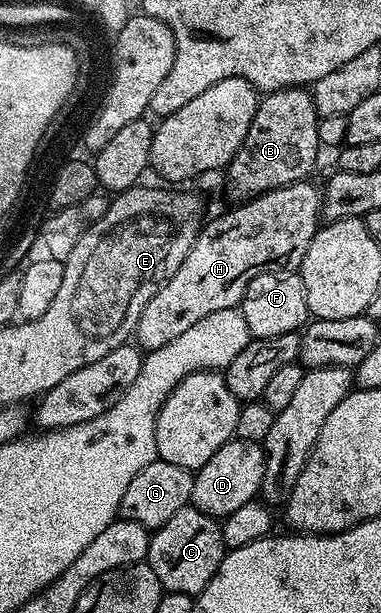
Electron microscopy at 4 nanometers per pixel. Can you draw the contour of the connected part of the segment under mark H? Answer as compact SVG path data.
M309 183L288 184L286 188L265 192L262 196L238 203L233 206L237 208L215 217L210 224L208 221L197 233L197 241L191 246L187 258L183 258L179 270L175 270L173 277L161 286L141 311L135 329L136 343L145 352L154 352L159 346L167 346L171 338L179 338L179 334L195 326L199 318L207 318L207 314L215 314L215 310L238 307L245 296L247 286L256 276L262 276L265 272L296 269L307 254L307 246L311 246L323 216L322 193L318 185L316 188Z

